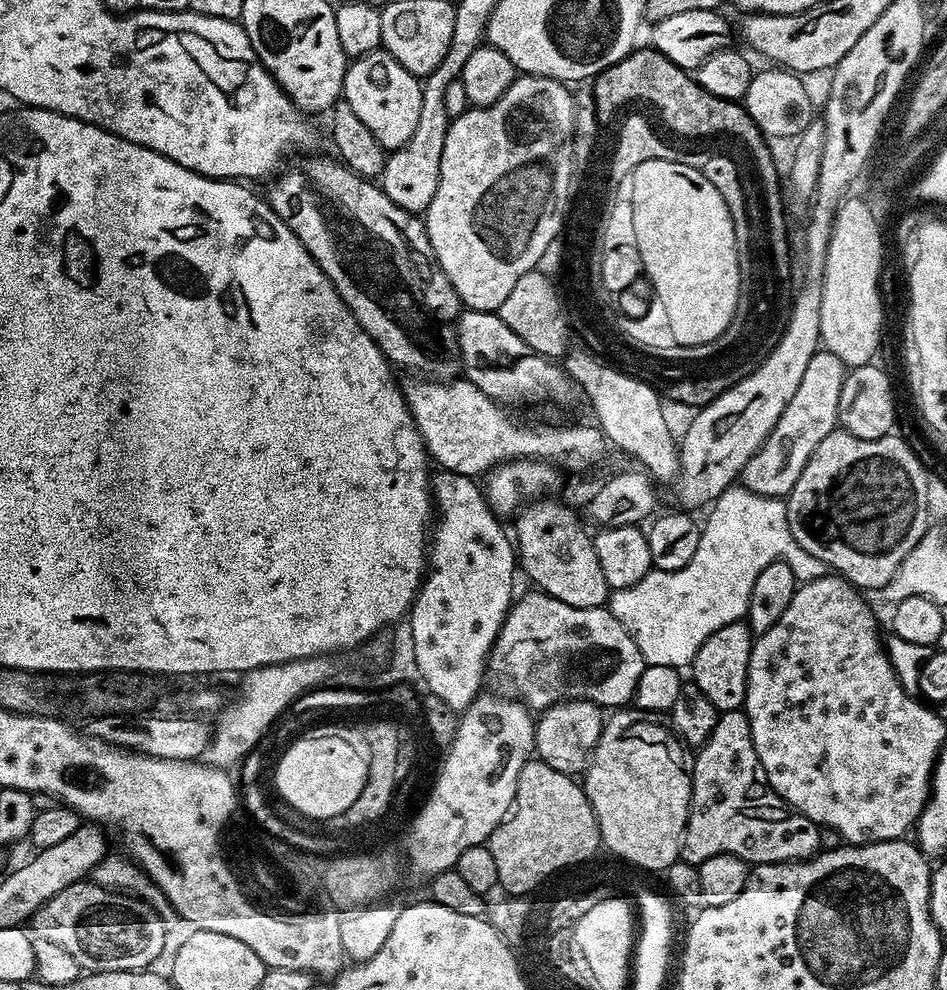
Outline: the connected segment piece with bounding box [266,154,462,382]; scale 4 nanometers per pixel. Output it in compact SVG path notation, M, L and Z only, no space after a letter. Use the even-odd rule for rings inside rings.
M316 154L305 155L308 156L305 160L296 160L292 165L289 163L271 181L273 184L268 188L266 199L274 214L278 214L278 218L290 226L298 242L306 246L310 258L314 258L326 278L330 278L350 314L358 318L358 326L362 326L384 351L389 365L405 368L408 374L426 380L451 382L457 379L462 365L456 341L456 318L462 305L454 286L450 286L450 278L446 278L432 253L425 221L390 202L379 183L351 172L339 159L327 160L324 156L312 155Z

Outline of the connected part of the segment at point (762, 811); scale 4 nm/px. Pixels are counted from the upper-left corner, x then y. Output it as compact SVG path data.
M743 710L720 713L718 722L714 726L714 734L710 734L708 741L698 749L695 756L696 761L693 759L690 764L690 771L692 773L692 805L688 807L688 824L684 827L684 839L680 846L679 859L686 861L687 864L699 866L702 862L706 862L706 858L714 858L718 854L730 854L731 856L747 860L749 865L755 866L758 864L787 864L790 860L806 860L808 857L814 856L817 852L821 851L821 829L818 825L787 804L768 784L766 770L762 770L762 762L758 758L758 750L754 750L754 738L750 734L748 716Z

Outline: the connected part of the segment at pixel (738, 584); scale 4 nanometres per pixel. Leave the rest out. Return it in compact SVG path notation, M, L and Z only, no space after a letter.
M733 486L712 501L707 512L708 521L703 521L698 550L694 550L694 558L690 558L690 562L686 562L682 570L653 570L646 573L634 586L615 589L608 597L608 611L614 614L614 618L618 618L618 622L622 622L628 632L628 639L636 644L636 652L644 659L645 665L687 669L698 654L702 642L706 642L706 638L710 638L714 630L722 630L722 626L730 626L747 617L751 591L758 574L775 560L781 560L790 566L798 582L829 575L828 565L814 558L814 554L806 554L806 550L798 546L794 534L790 534L788 506L781 497L759 496L749 488Z

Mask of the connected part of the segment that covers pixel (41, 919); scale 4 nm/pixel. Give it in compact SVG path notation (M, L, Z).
M91 882L71 884L54 894L31 918L30 926L39 939L62 946L84 972L144 970L164 952L166 925L157 909L135 896L110 892Z

